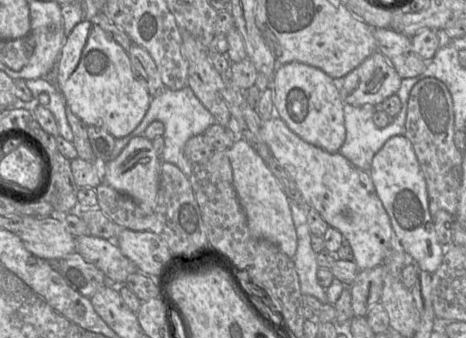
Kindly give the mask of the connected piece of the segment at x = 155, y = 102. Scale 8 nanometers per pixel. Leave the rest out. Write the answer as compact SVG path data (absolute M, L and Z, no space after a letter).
M188 86L181 90L166 89L161 95L152 98L149 109L136 127L128 136L116 139L115 146L111 154L111 160L117 158L129 141L136 136L143 136L146 128L153 122L160 121L164 125L164 150L161 156L162 162L168 162L176 165L188 178L192 173L193 164L186 158L184 147L186 142L193 136L203 135L203 133L214 123L213 115L203 106L195 96L192 89Z

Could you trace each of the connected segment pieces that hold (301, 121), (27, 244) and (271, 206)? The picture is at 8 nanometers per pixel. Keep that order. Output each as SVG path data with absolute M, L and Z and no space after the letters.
M300 62L278 65L271 79L275 115L305 142L329 153L340 151L346 138L344 102L333 79L322 70Z
M60 215L23 217L17 234L24 247L43 259L63 259L75 251L75 237L65 228Z
M238 137L227 152L233 172L234 188L239 203L245 213L251 235L255 238L272 242L288 257L293 258L297 250L297 233L290 210L290 200L287 198L278 180L253 146L243 137Z

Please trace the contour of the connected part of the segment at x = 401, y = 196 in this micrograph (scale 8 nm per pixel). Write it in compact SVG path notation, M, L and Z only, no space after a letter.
M404 135L388 139L373 157L369 174L390 218L397 244L419 269L433 274L442 263L444 246L439 242L434 229L427 185L411 142Z

